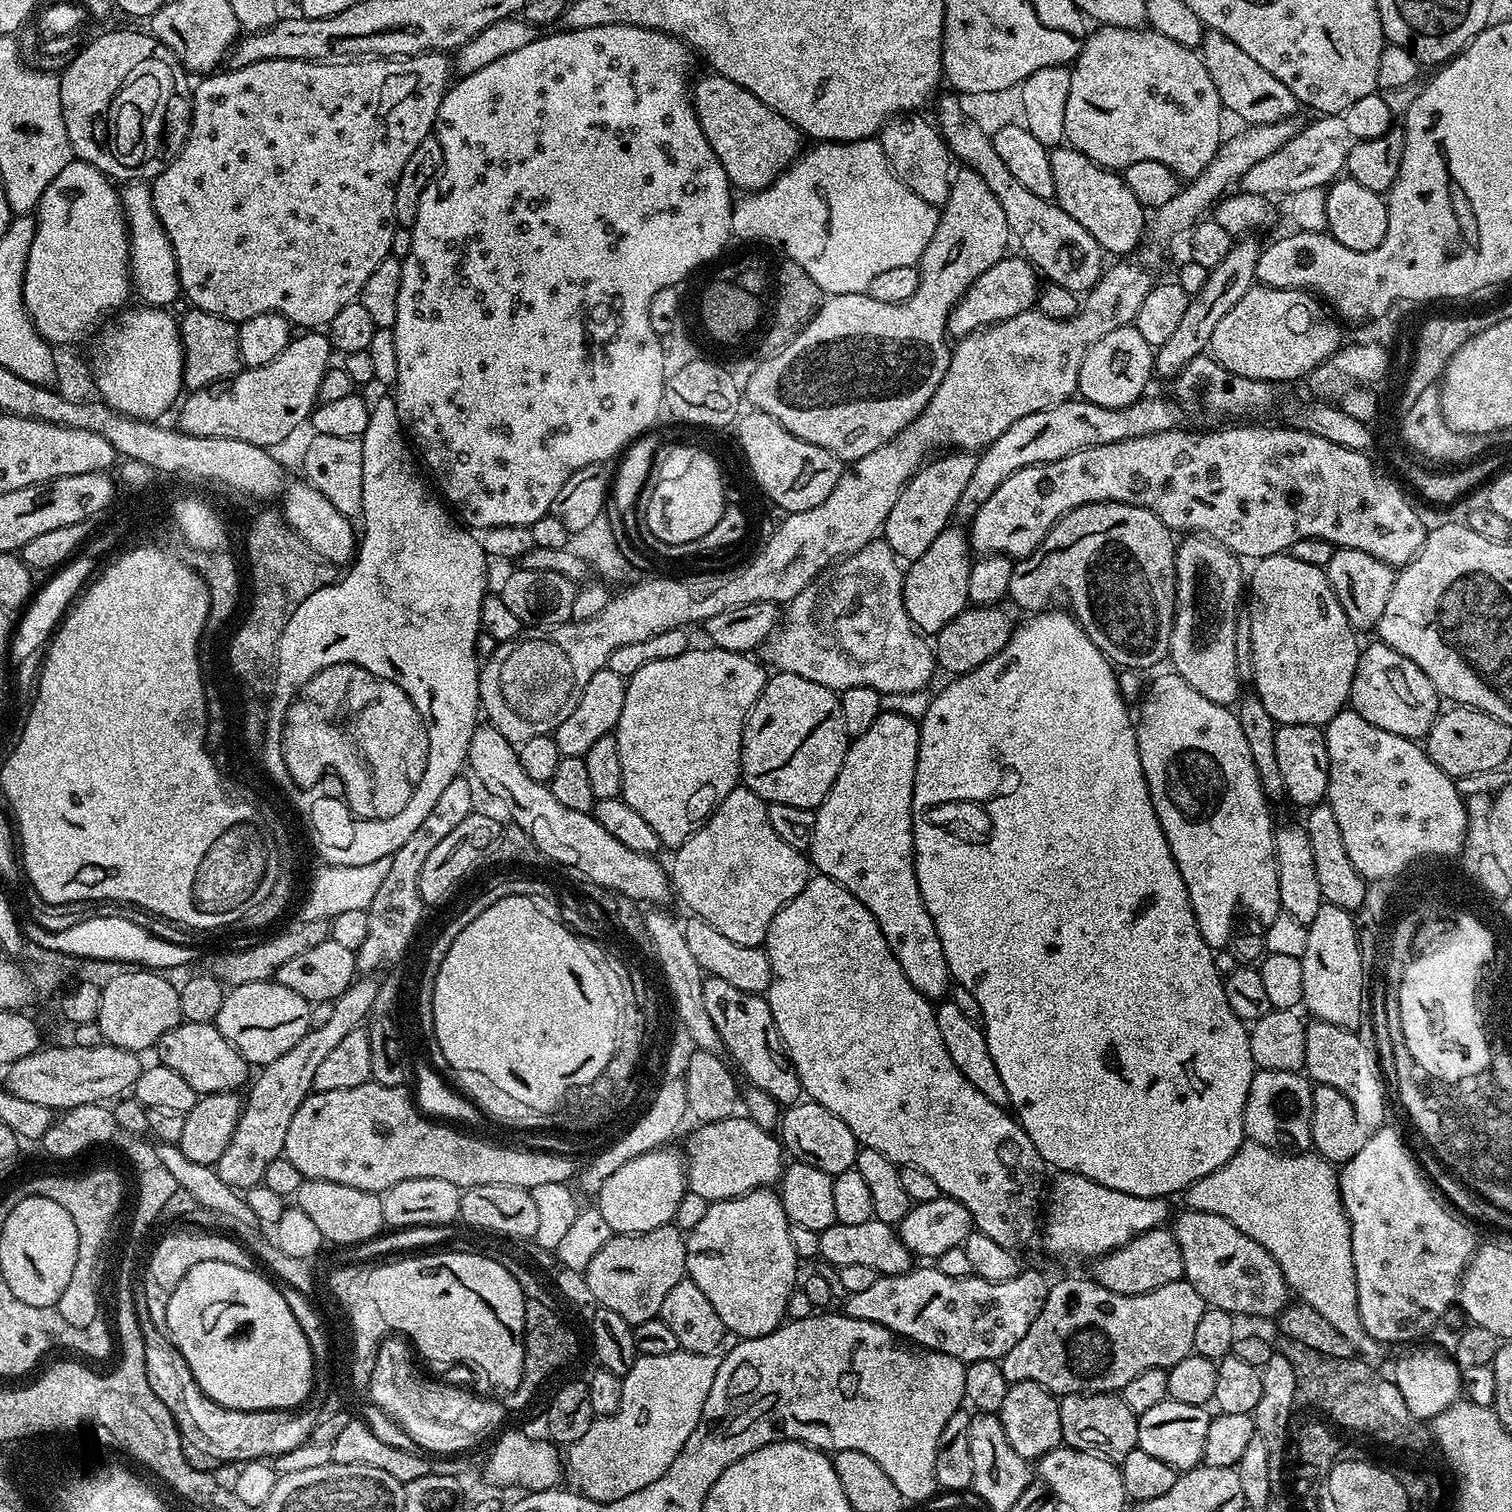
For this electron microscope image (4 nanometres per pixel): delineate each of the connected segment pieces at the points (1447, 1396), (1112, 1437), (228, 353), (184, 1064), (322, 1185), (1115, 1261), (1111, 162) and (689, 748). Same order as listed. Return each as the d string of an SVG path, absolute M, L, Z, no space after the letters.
M1416 1342L1399 1349L1400 1357L1390 1371L1390 1378L1398 1386L1398 1394L1402 1394L1402 1402L1406 1402L1410 1414L1414 1414L1416 1420L1430 1422L1433 1417L1442 1414L1442 1410L1461 1399L1461 1368L1445 1349L1443 1352L1432 1344L1424 1343L1428 1342Z
M1079 1392L1059 1397L1062 1441L1069 1448L1119 1462L1138 1446L1138 1413L1126 1406L1123 1395L1111 1392Z
M189 307L187 311L178 320L180 338L184 342L184 388L209 388L211 384L218 384L222 380L231 380L242 371L237 321L210 314L201 308Z
M181 1022L174 1030L162 1034L158 1045L159 1063L170 1066L201 1097L213 1095L216 1092L233 1092L243 1089L249 1083L250 1065L233 1044L216 1029L215 1023L189 1024Z
M304 1179L302 1186L298 1186L294 1197L294 1204L295 1207L302 1210L302 1214L306 1214L306 1218L310 1218L310 1222L314 1222L314 1226L318 1226L318 1230L322 1230L325 1241L332 1246L366 1242L370 1238L379 1236L386 1228L384 1219L382 1218L380 1196L375 1192L358 1190L354 1186L342 1186L338 1182L326 1182L325 1180Z
M1162 1226L1146 1231L1110 1253L1097 1257L1093 1264L1091 1275L1096 1283L1113 1290L1114 1293L1127 1296L1148 1293L1158 1286L1181 1280L1184 1275L1181 1248L1176 1242L1175 1235Z
M1106 24L1097 27L1095 30L1097 32L1089 31L1087 33L1082 50L1076 55L1070 68L1072 76L1070 78L1069 98L1066 99L1064 140L1071 147L1077 148L1094 163L1101 164L1104 168L1123 170L1130 167L1134 162L1153 160L1170 166L1174 169L1176 175L1185 181L1192 180L1198 174L1202 174L1202 170L1206 170L1206 166L1214 158L1214 154L1222 143L1222 135L1220 136L1222 105L1218 98L1218 90L1214 90L1214 78L1210 78L1210 70L1206 70L1199 51L1196 48L1182 46L1174 38L1168 38L1166 34L1158 34L1147 26L1123 28L1122 26Z
M689 650L678 654L678 658L666 658L662 662L650 662L642 666L633 676L627 677L626 702L622 702L622 714L616 723L615 737L618 742L618 758L622 758L622 790L620 796L642 818L646 818L646 823L654 826L654 834L660 836L660 843L665 849L673 849L684 843L685 839L692 835L693 831L700 827L701 823L708 819L709 815L721 804L726 794L734 787L734 782L741 779L740 774L740 738L742 726L748 721L748 710L754 706L757 692L764 689L766 672L756 668L756 664L743 652L722 652L711 650L712 652L695 652Z

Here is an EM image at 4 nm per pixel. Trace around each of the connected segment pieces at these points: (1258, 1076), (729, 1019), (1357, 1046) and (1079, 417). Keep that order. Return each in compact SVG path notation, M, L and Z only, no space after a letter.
M1259 1069L1252 1075L1250 1090L1246 1094L1244 1107L1244 1135L1251 1143L1261 1144L1267 1148L1287 1150L1292 1154L1300 1154L1312 1148L1310 1122L1312 1121L1312 1090L1314 1084L1307 1075L1290 1070Z
M717 976L705 979L704 997L706 1014L710 1014L710 1022L714 1022L722 1038L724 1052L732 1055L731 1063L737 1069L740 1067L744 1071L745 1078L749 1080L747 1083L770 1094L781 1106L801 1103L804 1088L781 1045L778 1026L770 1014L767 999L754 992L738 990L738 986L730 986L730 982L722 982L722 978Z
M1316 1020L1304 1029L1306 1034L1306 1058L1303 1071L1316 1084L1334 1086L1354 1106L1358 1122L1365 1130L1375 1130L1384 1120L1384 1080L1380 1077L1380 1064L1376 1056L1364 1045L1364 1040L1353 1029L1334 1026L1330 1022Z
M1069 398L1060 404L1050 406L1046 410L1038 410L1034 414L1026 414L1026 418L1018 418L1014 426L988 445L976 456L974 474L970 474L970 482L966 482L966 490L962 490L962 498L958 498L955 515L971 518L1018 470L1035 464L1058 462L1058 458L1066 458L1083 448L1093 448L1095 444L1109 444L1135 436L1149 436L1155 432L1169 432L1177 427L1178 412L1171 403L1164 400L1148 400L1141 398L1125 408L1103 408L1083 398Z

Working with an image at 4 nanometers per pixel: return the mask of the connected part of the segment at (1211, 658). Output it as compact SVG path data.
M1188 534L1183 537L1176 545L1176 614L1172 618L1172 637L1170 638L1170 664L1174 671L1182 677L1186 682L1190 682L1190 686L1194 686L1194 690L1198 690L1198 694L1210 698L1210 702L1218 702L1225 706L1232 706L1240 700L1242 696L1242 683L1238 676L1237 655L1240 648L1236 643L1236 631L1238 630L1238 618L1236 615L1242 610L1240 604L1240 595L1246 592L1246 572L1240 569L1242 564L1241 557L1235 556L1233 552L1226 546L1222 546L1222 542L1218 542L1212 536L1203 534Z

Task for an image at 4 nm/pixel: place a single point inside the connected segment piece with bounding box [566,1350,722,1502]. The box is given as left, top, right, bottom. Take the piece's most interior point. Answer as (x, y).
(662, 1397)

